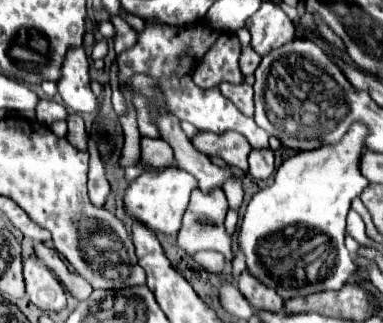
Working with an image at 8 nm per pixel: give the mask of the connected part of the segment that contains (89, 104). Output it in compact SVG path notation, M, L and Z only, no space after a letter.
M73 46L61 64L61 78L57 80L59 96L69 110L99 112L97 98L89 88L89 64L81 46Z

